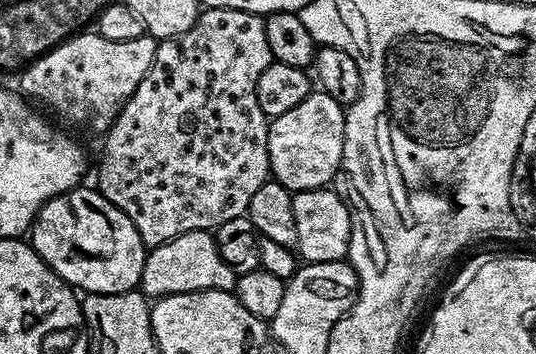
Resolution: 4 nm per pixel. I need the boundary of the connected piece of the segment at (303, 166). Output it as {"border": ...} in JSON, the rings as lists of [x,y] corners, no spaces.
{"border":[[[311,92],[291,112],[283,112],[283,116],[272,119],[269,124],[269,169],[272,177],[283,183],[291,192],[298,190],[320,190],[328,187],[333,177],[338,177],[343,160],[343,140],[345,139],[346,107],[336,102],[331,95],[324,92]]]}

